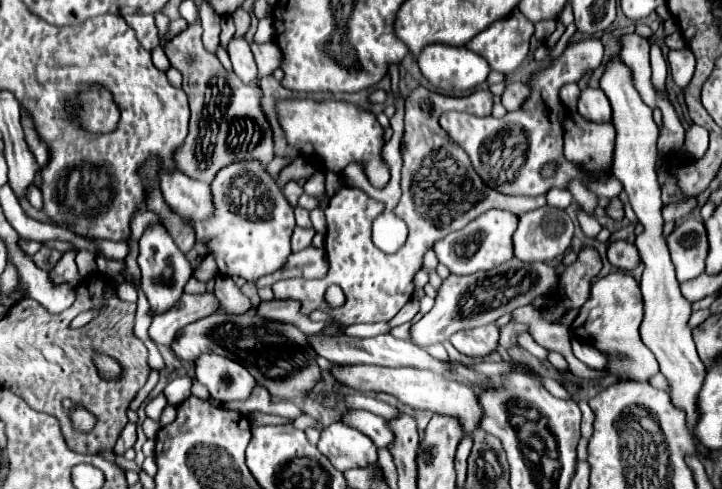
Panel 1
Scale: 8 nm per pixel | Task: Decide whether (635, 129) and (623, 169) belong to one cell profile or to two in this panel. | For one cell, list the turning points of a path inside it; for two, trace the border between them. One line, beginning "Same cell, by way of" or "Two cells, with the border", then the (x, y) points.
Same cell, by way of (625, 149)

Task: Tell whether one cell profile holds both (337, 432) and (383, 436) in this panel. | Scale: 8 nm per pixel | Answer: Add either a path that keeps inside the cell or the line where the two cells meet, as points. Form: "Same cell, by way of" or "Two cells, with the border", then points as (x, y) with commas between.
Two cells, with the border (341, 422), (354, 429), (358, 429), (360, 433), (364, 433), (367, 438), (370, 438), (377, 445), (377, 448)

